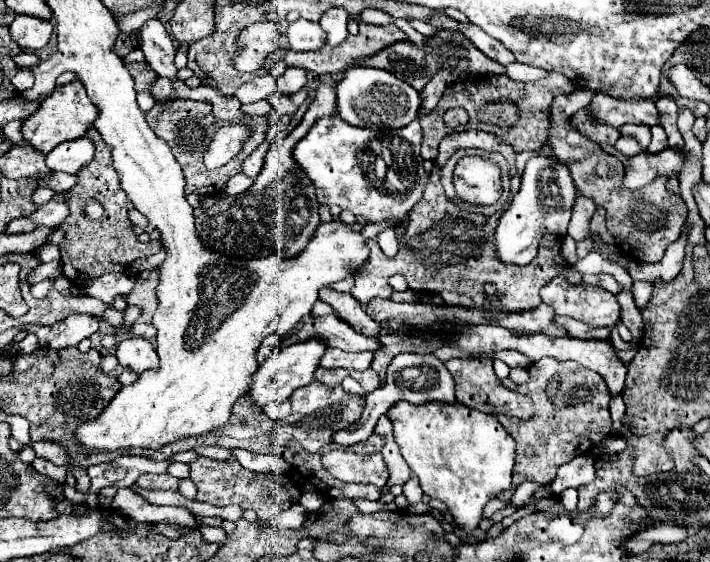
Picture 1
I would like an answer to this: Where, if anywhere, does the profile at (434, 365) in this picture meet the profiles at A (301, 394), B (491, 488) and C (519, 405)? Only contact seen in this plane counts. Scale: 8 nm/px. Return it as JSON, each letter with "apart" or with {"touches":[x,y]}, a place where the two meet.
{"A":{"touches":[352,424]},"B":{"touches":[420,404]},"C":{"touches":[453,380]}}

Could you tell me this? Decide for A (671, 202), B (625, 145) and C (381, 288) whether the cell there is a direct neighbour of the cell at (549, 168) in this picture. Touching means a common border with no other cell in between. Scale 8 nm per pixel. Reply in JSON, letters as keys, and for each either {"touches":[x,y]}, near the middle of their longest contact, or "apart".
{"A":{"touches":[567,170]},"B":"apart","C":{"touches":[503,261]}}

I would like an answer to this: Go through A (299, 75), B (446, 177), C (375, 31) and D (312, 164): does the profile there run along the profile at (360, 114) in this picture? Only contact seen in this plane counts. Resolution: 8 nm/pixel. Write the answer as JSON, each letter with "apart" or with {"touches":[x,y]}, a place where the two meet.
{"A":"apart","B":"apart","C":{"touches":[348,68]},"D":{"touches":[373,128]}}

